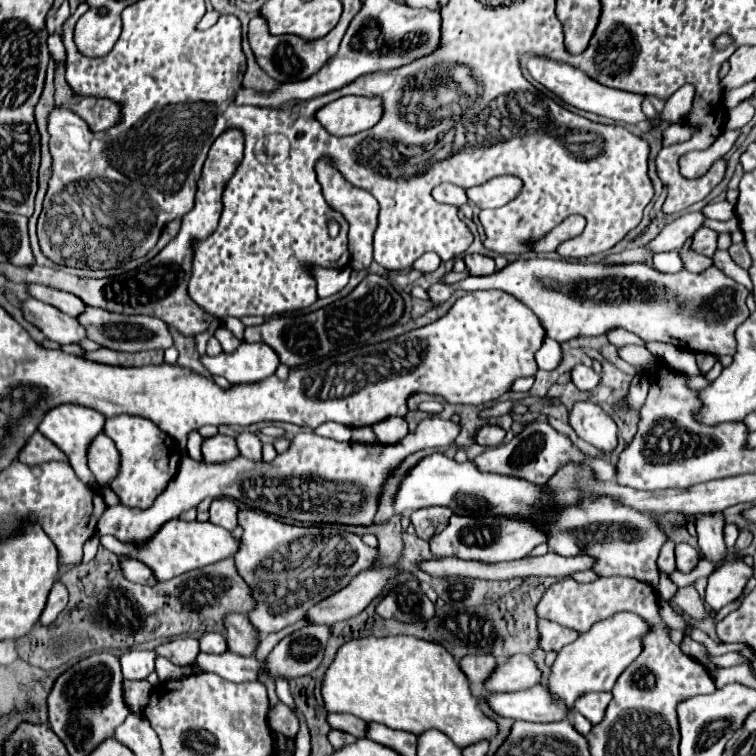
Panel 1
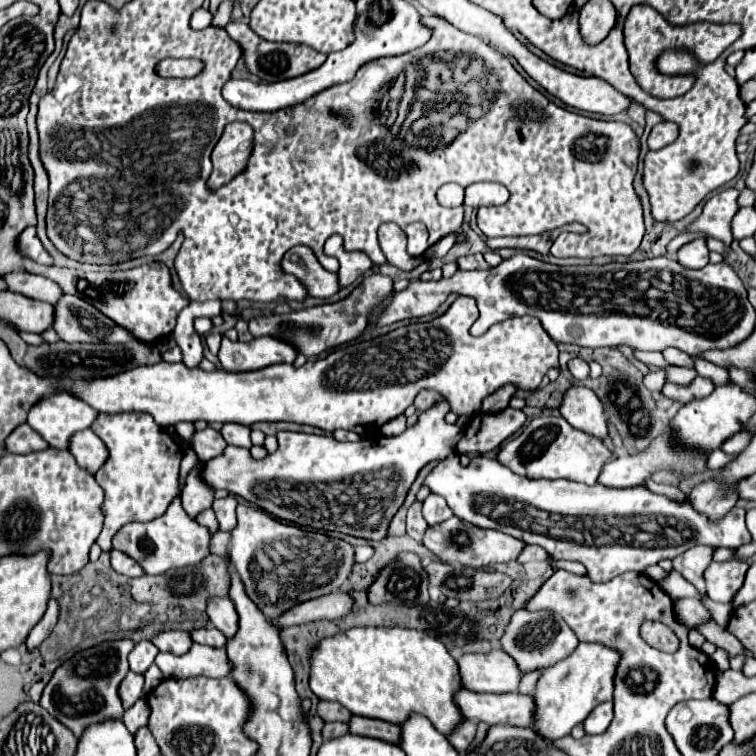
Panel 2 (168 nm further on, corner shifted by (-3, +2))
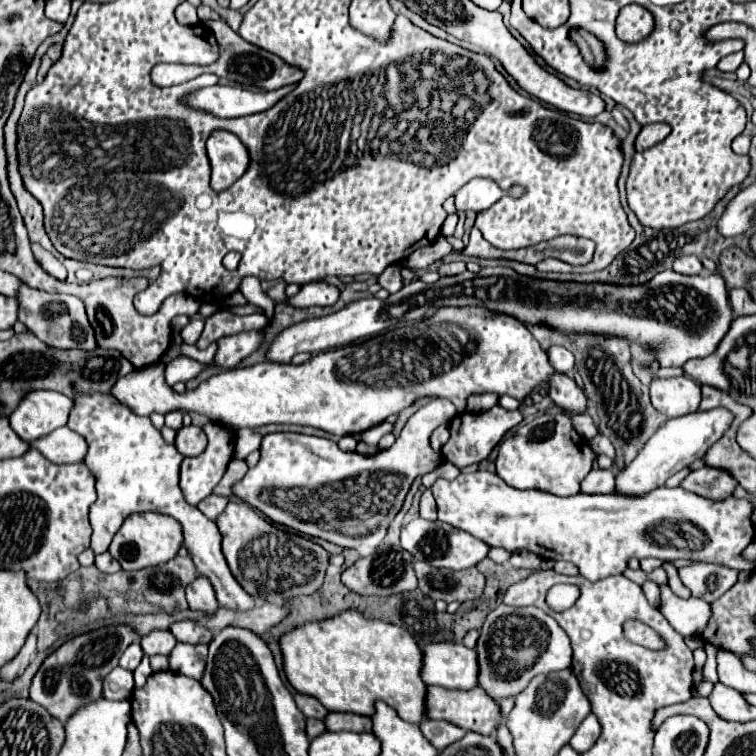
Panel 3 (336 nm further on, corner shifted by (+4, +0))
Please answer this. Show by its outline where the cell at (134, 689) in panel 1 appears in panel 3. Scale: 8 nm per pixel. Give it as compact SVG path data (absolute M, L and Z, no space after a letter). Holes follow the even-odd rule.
M118 666L104 678L104 698L108 700L126 700L132 696L132 690L134 690L134 680L130 670Z

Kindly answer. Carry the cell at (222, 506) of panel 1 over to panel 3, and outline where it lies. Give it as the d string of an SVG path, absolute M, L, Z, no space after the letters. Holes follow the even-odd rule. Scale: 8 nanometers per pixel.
M210 494L208 498L204 498L200 504L198 504L198 508L210 518L210 520L216 520L222 512L224 512L224 508L226 508L226 504L228 504L228 498L224 498L224 496L214 496L214 494Z

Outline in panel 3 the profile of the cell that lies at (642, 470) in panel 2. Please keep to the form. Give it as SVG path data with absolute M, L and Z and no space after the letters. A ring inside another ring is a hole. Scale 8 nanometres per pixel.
M592 468L592 472L582 480L580 492L586 494L608 494L616 488L616 474L614 470L602 470Z

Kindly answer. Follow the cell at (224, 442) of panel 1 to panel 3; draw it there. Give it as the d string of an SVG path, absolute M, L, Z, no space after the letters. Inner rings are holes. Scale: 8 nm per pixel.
M184 426L176 434L176 448L182 456L198 456L206 448L204 430L198 426Z

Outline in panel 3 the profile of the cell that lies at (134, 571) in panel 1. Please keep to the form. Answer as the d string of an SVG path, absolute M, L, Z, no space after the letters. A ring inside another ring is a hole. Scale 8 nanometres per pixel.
M104 552L100 556L96 556L96 566L104 572L104 574L112 574L112 572L120 572L122 566L110 556L110 552Z

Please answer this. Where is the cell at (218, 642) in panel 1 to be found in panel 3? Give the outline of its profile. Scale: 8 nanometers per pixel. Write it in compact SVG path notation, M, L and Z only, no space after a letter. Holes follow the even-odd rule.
M190 620L174 622L170 626L170 632L176 636L178 642L188 642L188 644L208 644L212 640L212 632L204 628L204 624Z

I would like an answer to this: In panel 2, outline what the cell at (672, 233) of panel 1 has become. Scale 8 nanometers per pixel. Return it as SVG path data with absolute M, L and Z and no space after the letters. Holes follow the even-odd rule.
M729 188L719 194L715 194L703 208L703 214L687 228L689 232L705 232L723 244L733 242L733 232L731 232L731 220L739 210L737 204L739 190Z

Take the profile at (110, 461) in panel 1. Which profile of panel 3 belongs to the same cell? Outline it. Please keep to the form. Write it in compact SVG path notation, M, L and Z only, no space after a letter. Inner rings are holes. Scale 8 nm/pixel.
M68 426L56 428L50 436L44 436L30 446L38 448L54 464L84 462L84 456L88 452L86 440L80 434L72 432Z

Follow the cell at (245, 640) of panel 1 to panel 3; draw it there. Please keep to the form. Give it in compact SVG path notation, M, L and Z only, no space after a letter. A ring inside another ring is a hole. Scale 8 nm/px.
M198 576L188 588L186 588L186 600L192 610L200 610L206 616L212 616L220 604L214 596L214 588L206 576Z

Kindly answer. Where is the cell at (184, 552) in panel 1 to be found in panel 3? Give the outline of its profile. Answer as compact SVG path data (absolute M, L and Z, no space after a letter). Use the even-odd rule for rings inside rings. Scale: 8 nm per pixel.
M146 512L146 514L136 514L122 524L108 552L122 564L124 570L142 570L176 558L182 544L184 544L184 536L182 536L180 522L176 522L172 516L166 516L166 514Z

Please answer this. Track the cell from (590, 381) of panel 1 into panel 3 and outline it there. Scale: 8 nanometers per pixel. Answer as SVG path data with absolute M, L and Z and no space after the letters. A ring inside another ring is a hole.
M552 346L548 350L548 358L550 358L550 364L554 366L554 370L560 374L568 374L574 370L574 356L570 350L566 350L562 346Z

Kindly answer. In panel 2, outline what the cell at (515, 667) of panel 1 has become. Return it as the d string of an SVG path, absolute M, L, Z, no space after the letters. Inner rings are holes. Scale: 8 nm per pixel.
M503 650L463 654L457 658L457 666L463 688L471 692L515 692L523 676Z

